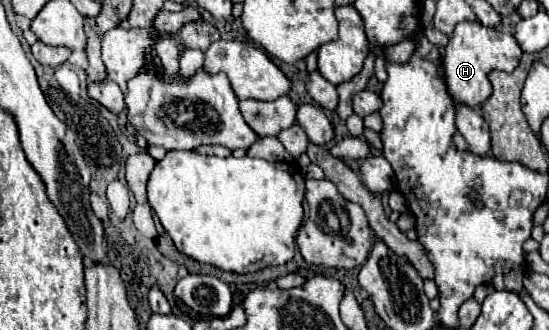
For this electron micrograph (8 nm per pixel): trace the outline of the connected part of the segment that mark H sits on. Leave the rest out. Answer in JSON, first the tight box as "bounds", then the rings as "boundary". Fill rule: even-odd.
{"bounds":[443,20,523,108],"boundary":[[[477,20],[459,22],[445,50],[447,52],[443,58],[443,68],[445,68],[447,92],[451,94],[453,104],[465,104],[469,108],[479,108],[491,96],[493,88],[487,78],[491,70],[513,72],[519,66],[519,60],[523,56],[523,50],[521,46],[517,46],[517,40],[513,38],[513,34],[505,34],[495,28],[485,28]]]}

